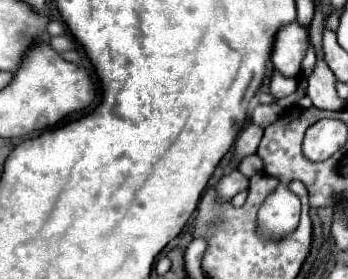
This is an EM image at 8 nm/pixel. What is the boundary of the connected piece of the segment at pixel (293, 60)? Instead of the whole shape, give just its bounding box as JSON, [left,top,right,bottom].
[271,23,307,77]

